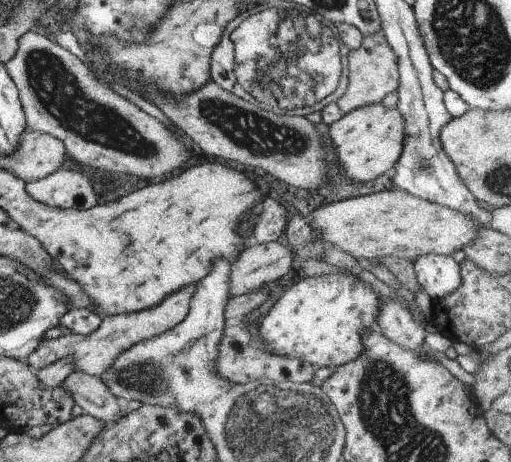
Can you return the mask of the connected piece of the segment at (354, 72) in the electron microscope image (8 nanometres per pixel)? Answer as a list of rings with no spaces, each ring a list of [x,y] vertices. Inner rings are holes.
[[[382,30],[365,36],[357,50],[347,51],[349,59],[349,86],[345,94],[337,100],[339,108],[344,114],[361,108],[362,106],[379,104],[389,94],[399,88],[399,68],[397,56],[389,46]]]

